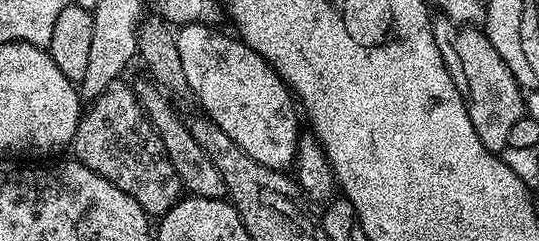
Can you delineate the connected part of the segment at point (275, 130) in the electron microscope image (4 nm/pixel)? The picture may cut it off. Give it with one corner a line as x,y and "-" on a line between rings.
192,24
191,26
181,27
177,31
178,47
180,48
180,64
184,64
184,76
188,76
188,84
190,85
190,93
203,106
205,117
211,118
224,132
228,132
228,136
236,144
240,144
240,148
244,148
244,152
248,152
248,156
252,156
252,160
256,160
260,164
264,164
273,170
285,171
287,168
293,167
294,157
298,155
298,140
300,137
300,129
298,130
298,118
300,122
300,110
296,105
296,99
290,93
289,86
283,82
282,77
259,56
252,48
248,48
246,43
237,37
229,38
226,34
221,34
221,29
213,26
201,26
200,24

